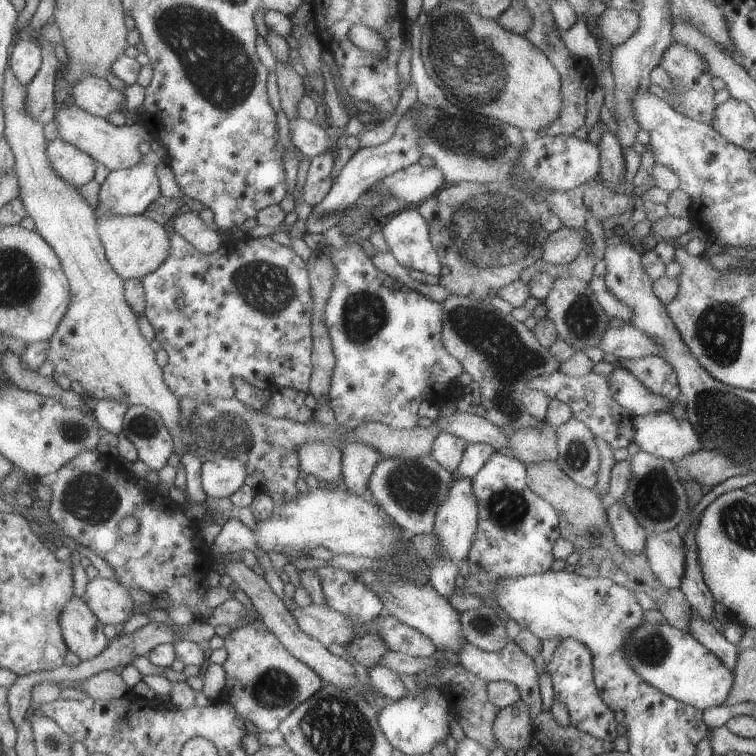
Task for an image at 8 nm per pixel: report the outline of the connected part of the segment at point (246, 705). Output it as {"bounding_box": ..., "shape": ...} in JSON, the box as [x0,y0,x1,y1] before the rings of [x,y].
{"bounding_box":[224,618,327,731],"shape":[[[261,618],[246,626],[237,626],[224,637],[227,660],[226,700],[231,702],[239,715],[253,723],[259,731],[272,731],[301,704],[323,690],[327,682],[305,661],[294,653],[265,624]]]}

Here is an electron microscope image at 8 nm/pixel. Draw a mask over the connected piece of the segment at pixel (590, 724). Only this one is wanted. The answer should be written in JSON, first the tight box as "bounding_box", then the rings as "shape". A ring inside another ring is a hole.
{"bounding_box":[546,638,617,742],"shape":[[[572,638],[561,639],[546,665],[553,689],[553,699],[565,706],[570,724],[593,738],[612,742],[617,737],[617,722],[612,711],[602,700],[593,677],[593,657],[586,645]]]}

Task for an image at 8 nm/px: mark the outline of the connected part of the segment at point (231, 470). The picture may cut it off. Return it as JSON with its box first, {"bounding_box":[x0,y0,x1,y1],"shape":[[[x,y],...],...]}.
{"bounding_box":[200,457,248,498],"shape":[[[229,457],[202,460],[200,480],[207,497],[227,498],[246,484],[248,468],[243,461]]]}

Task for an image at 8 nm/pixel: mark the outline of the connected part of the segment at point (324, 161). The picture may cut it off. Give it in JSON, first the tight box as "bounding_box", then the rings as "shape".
{"bounding_box":[302,149,335,206],"shape":[[[335,149],[331,151],[325,151],[319,156],[313,157],[307,171],[306,181],[303,187],[302,197],[311,206],[318,205],[326,196],[331,192],[335,179],[331,180],[331,170],[333,170],[333,164],[335,164]]]}

